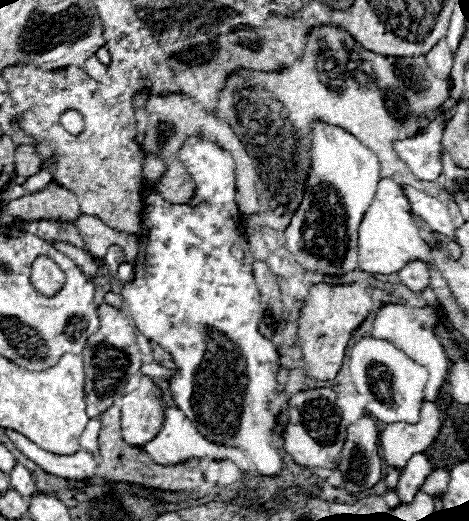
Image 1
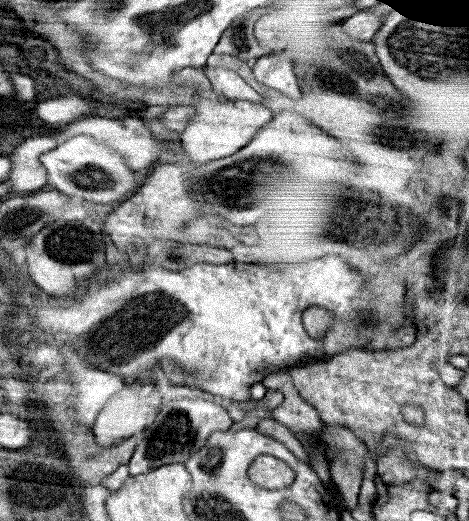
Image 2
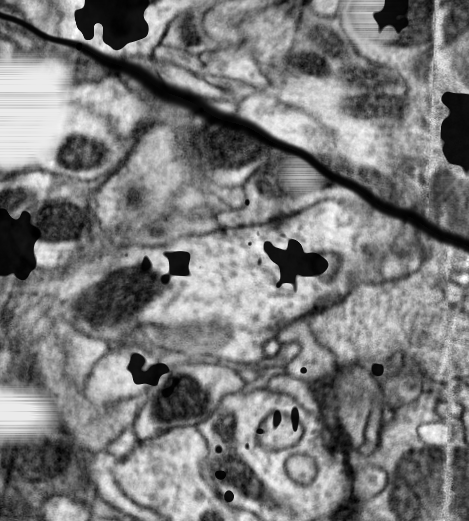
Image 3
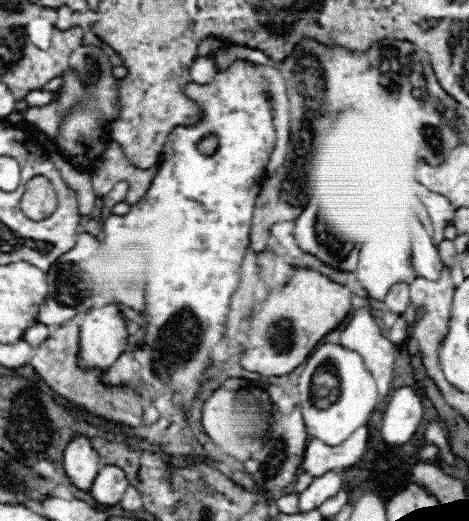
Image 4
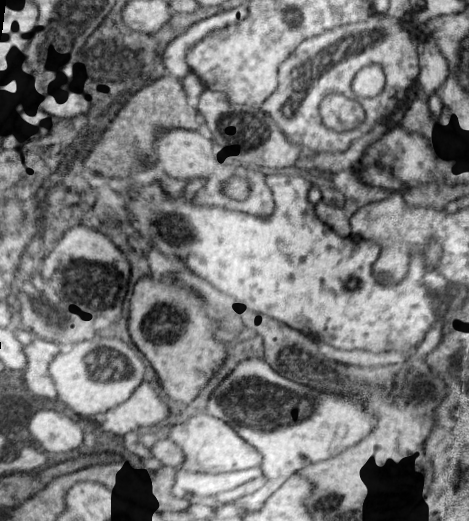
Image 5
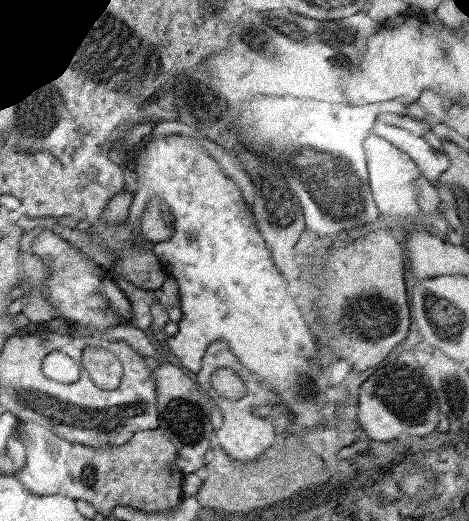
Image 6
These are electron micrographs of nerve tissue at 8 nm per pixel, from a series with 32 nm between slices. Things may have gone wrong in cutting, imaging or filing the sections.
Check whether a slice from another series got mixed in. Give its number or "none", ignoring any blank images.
none

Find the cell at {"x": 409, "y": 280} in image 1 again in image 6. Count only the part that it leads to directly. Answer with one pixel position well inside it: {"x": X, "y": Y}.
{"x": 428, "y": 202}

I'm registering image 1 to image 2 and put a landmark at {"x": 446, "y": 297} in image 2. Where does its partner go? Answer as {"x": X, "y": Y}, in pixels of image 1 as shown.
{"x": 164, "y": 52}

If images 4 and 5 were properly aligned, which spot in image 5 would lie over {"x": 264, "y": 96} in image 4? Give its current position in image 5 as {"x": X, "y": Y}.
{"x": 389, "y": 340}

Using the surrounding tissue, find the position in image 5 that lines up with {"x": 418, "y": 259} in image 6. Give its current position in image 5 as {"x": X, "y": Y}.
{"x": 155, "y": 398}

